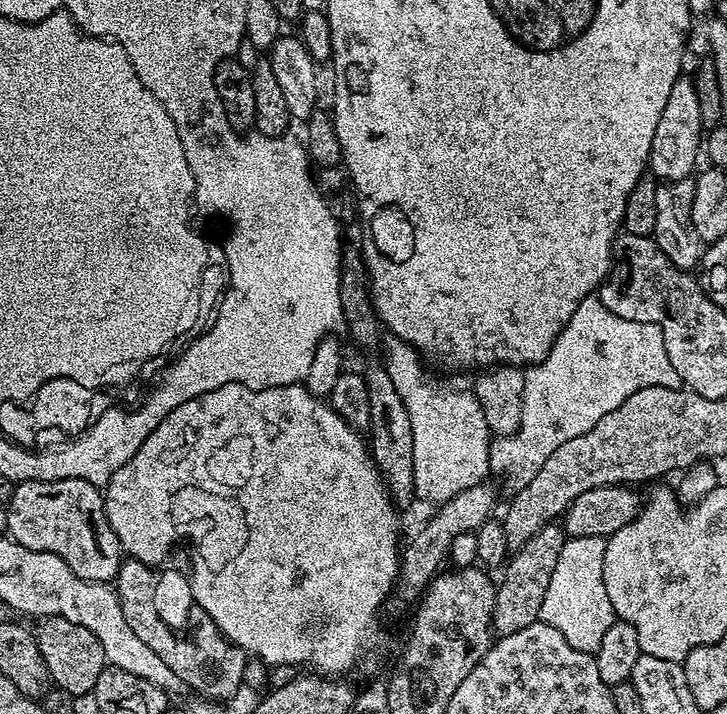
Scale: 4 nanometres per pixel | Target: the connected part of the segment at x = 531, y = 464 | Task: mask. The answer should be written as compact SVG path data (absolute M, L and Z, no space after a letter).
M599 295L582 298L578 310L574 310L570 322L566 322L558 334L550 354L546 354L542 363L533 364L524 372L520 431L497 435L489 443L488 471L493 477L504 480L498 484L499 491L503 495L505 492L505 497L514 497L530 482L530 478L534 478L534 474L538 474L538 470L542 470L546 458L550 458L562 442L570 442L570 438L586 434L586 430L595 426L605 414L610 414L610 410L618 410L630 394L638 394L638 390L646 386L679 388L681 384L678 370L670 366L670 354L666 354L664 335L658 325L634 322L618 318L618 314L610 314L610 310L602 306Z

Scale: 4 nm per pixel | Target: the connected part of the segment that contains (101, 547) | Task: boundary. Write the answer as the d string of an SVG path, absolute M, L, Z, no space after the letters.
M66 478L58 482L20 480L13 487L12 494L6 503L8 506L7 535L11 539L17 540L22 546L35 552L49 552L62 558L62 562L66 562L66 566L70 566L70 570L74 570L78 578L93 580L99 584L115 581L122 563L122 549L106 518L104 497L97 485L78 478Z

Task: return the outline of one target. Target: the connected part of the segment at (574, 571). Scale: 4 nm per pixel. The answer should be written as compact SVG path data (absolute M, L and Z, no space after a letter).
M602 536L565 539L562 554L558 554L558 566L554 566L550 587L546 589L546 598L542 598L540 611L540 620L554 626L554 630L558 630L558 634L562 634L562 638L574 646L574 650L593 654L598 646L602 646L602 638L614 622L610 594L606 594L606 582L602 578L605 543Z

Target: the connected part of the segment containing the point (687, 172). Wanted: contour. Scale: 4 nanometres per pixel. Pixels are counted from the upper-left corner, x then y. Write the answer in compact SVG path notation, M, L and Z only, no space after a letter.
M681 76L670 89L661 117L658 118L657 129L654 130L648 167L651 175L665 183L689 179L697 158L700 158L703 137L704 127L695 81L691 77Z

